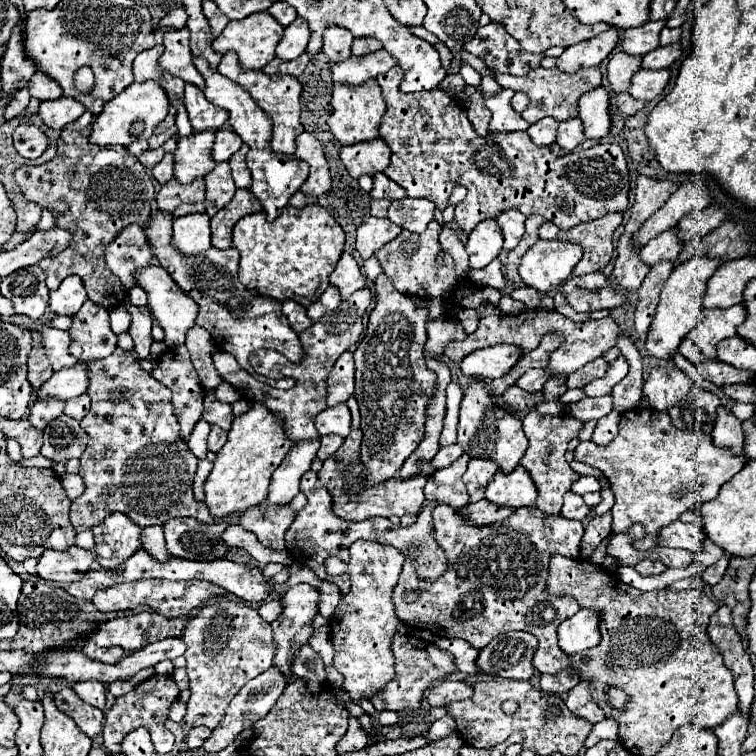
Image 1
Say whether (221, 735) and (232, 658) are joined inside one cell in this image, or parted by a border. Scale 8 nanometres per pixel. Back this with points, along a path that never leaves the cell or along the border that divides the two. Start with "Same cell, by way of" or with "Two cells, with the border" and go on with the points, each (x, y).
Two cells, with the border (212, 730), (223, 720), (229, 703), (245, 686), (245, 683), (254, 679), (263, 671), (272, 668)

